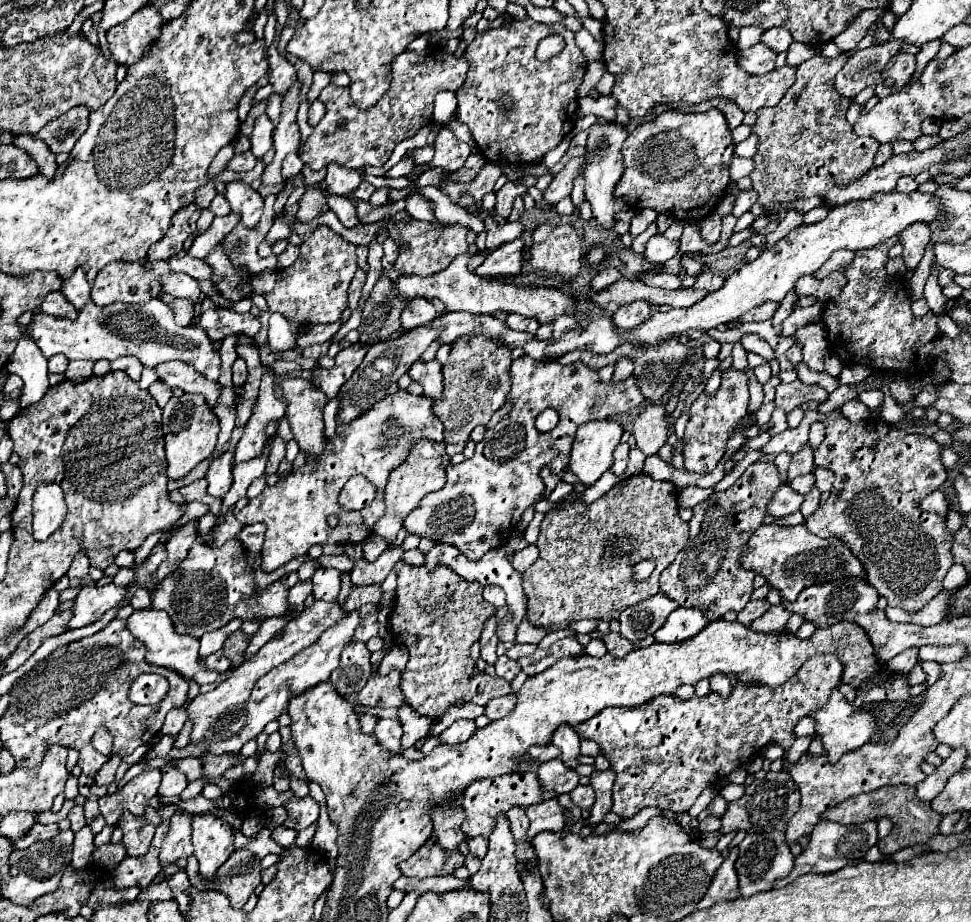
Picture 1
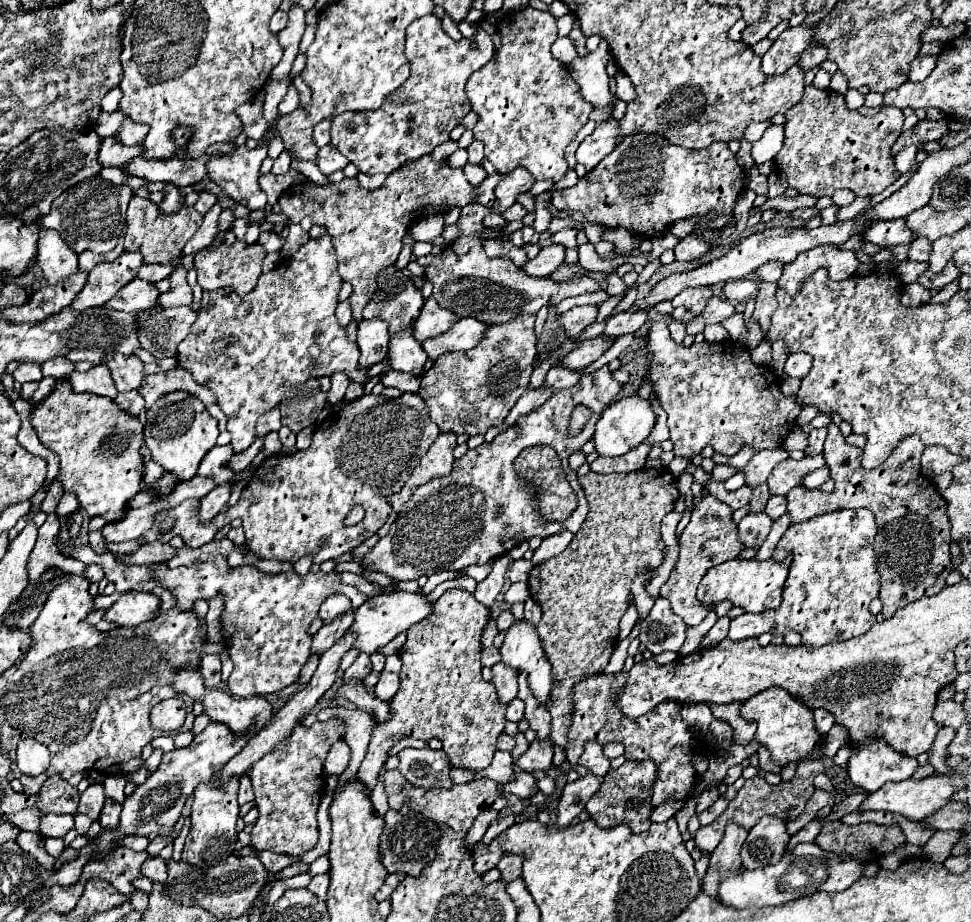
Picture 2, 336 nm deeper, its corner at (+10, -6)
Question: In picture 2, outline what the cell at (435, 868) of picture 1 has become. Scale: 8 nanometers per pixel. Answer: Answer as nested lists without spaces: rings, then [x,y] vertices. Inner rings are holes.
[[[388,810],[384,816],[384,830],[380,836],[380,858],[388,872],[402,872],[410,876],[420,876],[424,866],[436,856],[436,846],[440,840],[438,826],[416,812],[400,814],[398,810]]]

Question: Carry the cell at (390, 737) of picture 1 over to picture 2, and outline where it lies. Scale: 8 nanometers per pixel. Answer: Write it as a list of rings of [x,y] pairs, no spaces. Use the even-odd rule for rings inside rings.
[[[380,672],[380,680],[376,684],[376,694],[396,694],[400,688],[400,678],[394,672]]]

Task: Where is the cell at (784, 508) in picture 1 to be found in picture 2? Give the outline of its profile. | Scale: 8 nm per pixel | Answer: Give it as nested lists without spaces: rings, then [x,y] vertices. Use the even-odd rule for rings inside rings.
[[[766,512],[748,514],[738,524],[738,540],[746,548],[760,548],[770,528],[772,528],[772,518]]]

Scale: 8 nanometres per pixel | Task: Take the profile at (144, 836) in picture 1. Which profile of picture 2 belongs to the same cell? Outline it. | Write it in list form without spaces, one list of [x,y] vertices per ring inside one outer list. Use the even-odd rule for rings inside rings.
[[[106,798],[104,808],[100,812],[100,818],[98,818],[98,824],[102,828],[116,828],[118,820],[120,820],[120,812],[122,812],[122,804],[118,804],[112,798]]]

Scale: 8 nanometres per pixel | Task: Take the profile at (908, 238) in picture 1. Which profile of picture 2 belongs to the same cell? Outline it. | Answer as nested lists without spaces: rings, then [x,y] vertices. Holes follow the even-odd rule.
[[[872,220],[864,230],[864,238],[868,242],[884,246],[884,248],[890,248],[896,244],[906,244],[906,242],[914,240],[914,236],[908,234],[904,220]]]

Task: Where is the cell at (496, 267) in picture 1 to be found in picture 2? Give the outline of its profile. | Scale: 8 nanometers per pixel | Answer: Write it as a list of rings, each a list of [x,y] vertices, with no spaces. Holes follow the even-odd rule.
[[[550,244],[546,248],[540,250],[540,254],[534,260],[528,260],[524,270],[530,276],[550,276],[554,270],[560,268],[560,264],[564,264],[564,256],[566,256],[566,246],[562,244]]]

